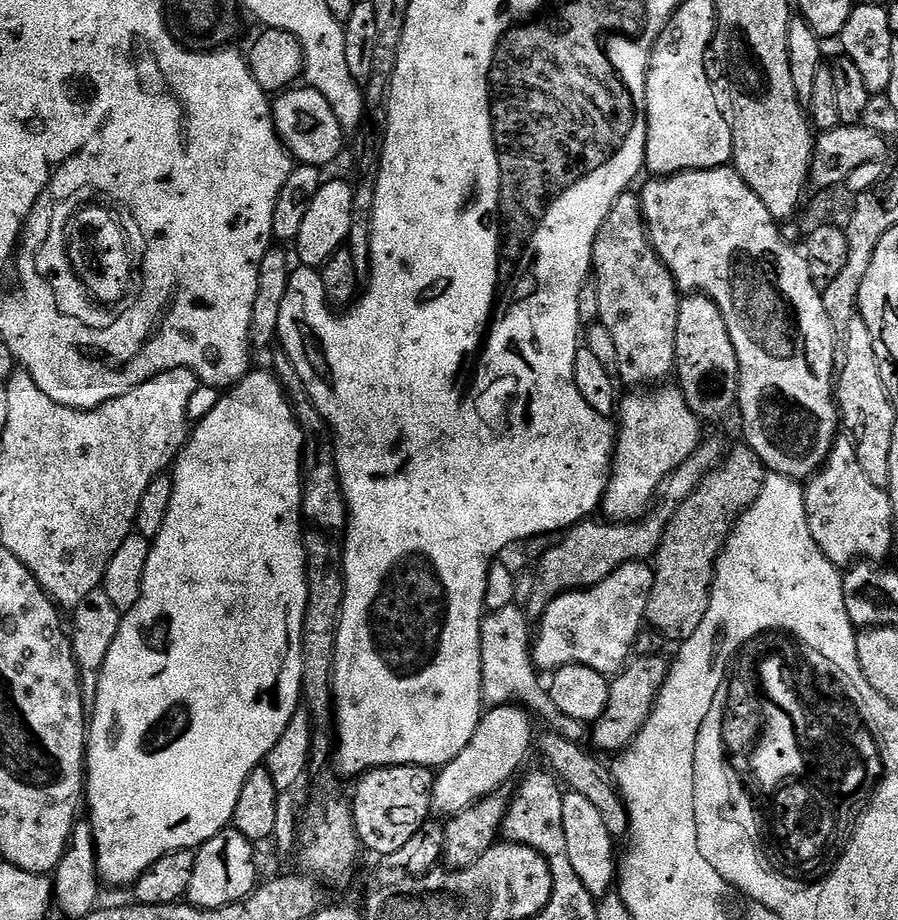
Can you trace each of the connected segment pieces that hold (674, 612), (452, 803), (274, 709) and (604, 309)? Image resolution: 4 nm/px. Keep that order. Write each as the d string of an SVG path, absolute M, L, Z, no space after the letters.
M729 447L719 466L680 503L674 518L670 518L654 557L652 589L646 613L647 623L669 641L683 642L686 638L690 638L690 634L698 630L702 618L706 618L706 606L710 602L712 593L712 573L716 567L716 559L720 557L720 551L723 550L728 535L732 533L736 520L754 503L758 494L762 494L765 475L764 464L758 458L758 454L754 454L752 448Z
M492 706L481 715L478 722L478 730L474 730L474 738L466 742L466 750L458 754L450 763L444 765L435 773L432 782L432 806L438 813L441 812L444 818L456 816L462 810L466 810L474 802L481 800L483 796L488 796L492 792L497 792L505 787L504 783L515 777L517 773L525 767L524 759L528 756L528 747L533 747L532 724L529 713L520 706Z
M249 371L247 376L232 385L221 395L217 405L214 406L210 414L206 414L191 429L188 443L180 450L179 456L174 461L174 471L171 473L172 485L174 486L174 498L170 498L170 510L166 510L166 522L162 522L162 530L157 534L155 540L151 541L152 549L150 558L146 562L146 574L142 578L142 590L138 602L129 612L123 613L120 621L120 629L117 636L106 654L105 664L101 668L100 681L98 682L97 704L90 723L86 728L86 812L90 817L94 842L96 843L96 871L100 874L100 879L105 885L108 884L128 884L135 885L136 879L142 875L158 858L162 858L171 852L177 852L183 848L193 850L200 847L214 834L218 834L223 828L229 827L232 823L234 806L238 806L238 794L242 794L242 786L246 778L256 768L261 767L267 761L270 750L274 750L274 742L282 738L286 726L294 718L302 704L302 634L304 633L304 615L306 614L306 602L308 601L308 559L304 549L305 525L302 523L302 513L300 510L300 453L304 450L304 433L300 431L300 423L296 421L296 409L292 407L291 400L288 399L280 381L276 379L271 371L256 372Z
M635 191L622 193L618 202L614 202L610 214L606 214L606 222L602 222L594 242L592 272L598 290L598 323L610 330L610 338L614 338L614 346L618 346L618 362L614 368L618 376L620 371L619 379L624 379L628 384L636 384L632 386L652 386L667 381L664 379L671 377L676 367L674 338L678 334L678 306L682 296L676 281L668 273L668 267L658 258L650 242L640 197Z

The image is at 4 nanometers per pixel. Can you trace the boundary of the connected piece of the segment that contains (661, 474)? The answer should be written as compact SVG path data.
M660 386L655 390L636 390L633 391L636 392L633 396L628 396L625 400L623 397L619 401L618 417L620 416L620 424L618 420L616 447L612 454L612 466L608 477L608 485L604 491L604 499L602 501L603 515L609 521L627 522L640 519L645 512L653 507L660 483L675 468L682 466L682 462L686 462L686 458L690 458L690 454L694 454L694 450L700 445L702 421L692 413L686 398L680 393L679 387L664 387L668 386Z

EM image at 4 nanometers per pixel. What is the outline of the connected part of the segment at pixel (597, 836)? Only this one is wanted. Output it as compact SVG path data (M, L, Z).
M565 791L562 802L562 830L566 830L566 854L570 858L570 866L574 866L574 874L582 878L582 886L586 886L593 898L609 895L618 880L618 852L612 849L614 837L610 830L606 830L602 814L586 798L582 798L582 794Z

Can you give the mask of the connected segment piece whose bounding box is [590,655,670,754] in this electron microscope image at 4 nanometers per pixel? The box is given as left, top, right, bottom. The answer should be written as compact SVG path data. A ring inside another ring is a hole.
M661 655L635 657L611 679L610 697L607 698L606 708L590 728L593 744L591 747L597 753L619 754L623 752L632 743L632 739L640 733L642 726L646 726L649 714L652 712L652 704L668 676L670 666L667 659L664 659L665 657Z

